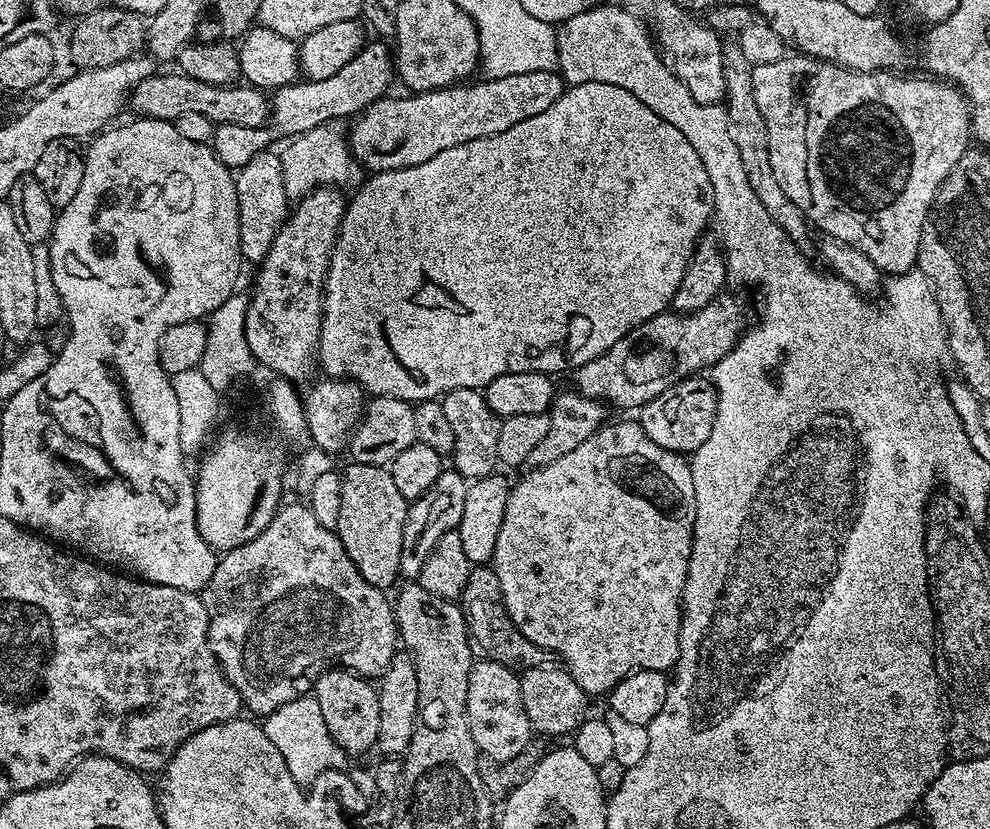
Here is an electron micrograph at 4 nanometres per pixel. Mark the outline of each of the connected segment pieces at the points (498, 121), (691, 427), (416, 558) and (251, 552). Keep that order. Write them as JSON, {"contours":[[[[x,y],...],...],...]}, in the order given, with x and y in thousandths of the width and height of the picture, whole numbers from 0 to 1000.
{"contours":[[[[539,86],[535,89],[515,89],[511,94],[485,94],[482,101],[469,99],[456,106],[443,106],[437,111],[407,113],[399,121],[396,113],[379,121],[359,146],[354,158],[354,177],[356,187],[364,194],[373,209],[390,205],[406,205],[410,200],[422,200],[426,195],[438,191],[438,186],[446,186],[446,181],[455,181],[455,176],[467,176],[467,171],[479,171],[483,166],[495,166],[499,162],[507,162],[507,157],[515,157],[515,152],[523,152],[523,147],[531,147],[531,142],[539,142],[539,138],[547,138],[555,128],[560,128],[564,118],[568,118],[572,98],[565,86]]],[[[704,451],[694,454],[689,461],[677,466],[677,470],[665,475],[665,480],[653,485],[645,493],[644,509],[648,519],[653,519],[653,528],[657,528],[657,533],[665,533],[665,538],[678,545],[698,548],[709,538],[709,533],[713,533],[713,528],[717,528],[724,495],[723,467],[718,457]]],[[[449,567],[442,572],[438,586],[426,596],[426,601],[415,604],[412,610],[412,627],[406,639],[406,668],[402,673],[404,695],[409,701],[419,701],[426,692],[426,682],[434,673],[434,663],[442,659],[442,649],[446,644],[464,638],[467,630],[467,614],[471,607],[471,591],[474,580],[469,578],[466,569]]],[[[310,607],[290,608],[279,614],[278,625],[273,630],[273,634],[269,634],[269,639],[265,639],[265,644],[261,644],[261,649],[248,654],[242,661],[234,661],[222,671],[212,702],[204,710],[204,723],[210,742],[212,784],[219,799],[222,800],[222,807],[226,811],[228,819],[234,824],[236,832],[240,832],[243,850],[249,858],[252,854],[256,859],[252,860],[259,866],[272,864],[277,856],[281,856],[281,852],[289,852],[289,847],[312,838],[316,834],[319,819],[332,806],[342,803],[360,812],[361,815],[383,818],[388,814],[394,799],[402,789],[400,741],[393,720],[391,724],[388,720],[391,718],[385,710],[374,707],[374,702],[370,702],[370,697],[366,697],[366,692],[362,692],[362,683],[358,683],[354,668],[349,668],[342,647],[336,638],[325,634],[325,630],[321,630],[321,625],[317,625]]]]}

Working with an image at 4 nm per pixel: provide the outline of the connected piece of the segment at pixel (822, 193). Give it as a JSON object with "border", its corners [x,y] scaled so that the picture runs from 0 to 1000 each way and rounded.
{"border":[[[796,65],[786,75],[765,77],[760,83],[762,118],[766,123],[766,133],[770,133],[770,142],[774,142],[774,157],[778,171],[778,200],[782,204],[782,216],[786,218],[786,224],[790,224],[798,244],[802,244],[802,248],[810,253],[810,258],[821,276],[829,275],[828,280],[831,283],[841,285],[864,302],[869,302],[893,331],[912,331],[926,322],[931,277],[937,265],[937,255],[945,242],[945,230],[953,224],[957,212],[968,200],[968,193],[979,181],[980,170],[983,168],[982,133],[969,106],[957,99],[946,99],[941,94],[928,97],[925,92],[909,90],[913,89],[906,89],[901,84],[865,87],[861,82],[837,77],[835,72],[826,72],[823,68],[811,65]]]}

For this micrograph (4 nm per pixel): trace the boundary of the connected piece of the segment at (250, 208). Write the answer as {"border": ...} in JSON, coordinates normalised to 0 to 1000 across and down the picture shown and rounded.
{"border":[[[270,181],[259,186],[248,195],[248,200],[239,204],[236,216],[240,234],[242,308],[249,317],[252,314],[255,321],[259,321],[269,311],[269,306],[273,306],[273,297],[277,297],[277,287],[281,287],[281,277],[291,264],[293,255],[282,185]]]}

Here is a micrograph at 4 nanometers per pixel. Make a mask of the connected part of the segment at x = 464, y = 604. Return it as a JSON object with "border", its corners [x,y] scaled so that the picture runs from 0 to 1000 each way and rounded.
{"border":[[[478,683],[471,697],[471,707],[463,725],[469,737],[469,749],[477,773],[478,793],[503,799],[524,813],[531,808],[551,805],[551,783],[545,782],[535,770],[531,770],[519,755],[507,721],[507,707],[503,707],[503,692],[496,683]]]}

